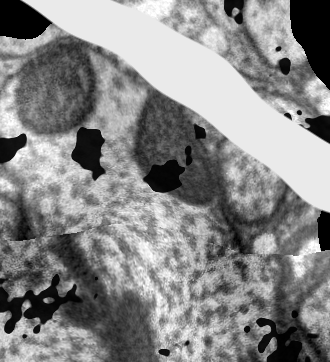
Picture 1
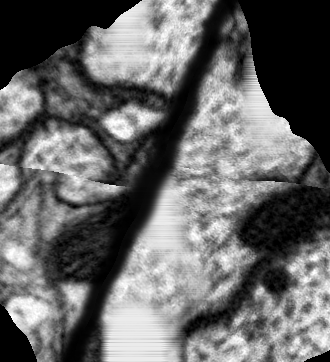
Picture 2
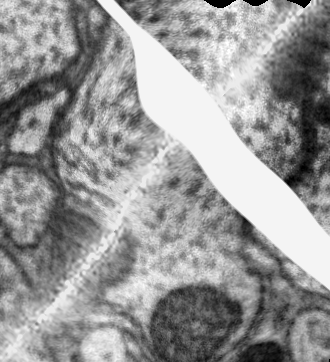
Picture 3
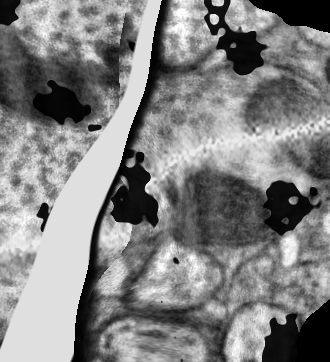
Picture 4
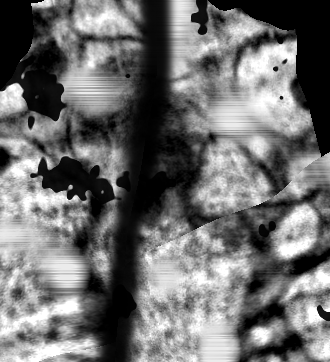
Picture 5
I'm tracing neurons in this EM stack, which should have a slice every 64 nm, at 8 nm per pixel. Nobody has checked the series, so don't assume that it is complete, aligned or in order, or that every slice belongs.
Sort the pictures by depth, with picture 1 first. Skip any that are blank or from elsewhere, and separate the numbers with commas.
1, 2, 3, 4, 5

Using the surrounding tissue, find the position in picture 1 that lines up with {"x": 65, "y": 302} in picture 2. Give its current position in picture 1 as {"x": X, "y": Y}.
{"x": 130, "y": 82}

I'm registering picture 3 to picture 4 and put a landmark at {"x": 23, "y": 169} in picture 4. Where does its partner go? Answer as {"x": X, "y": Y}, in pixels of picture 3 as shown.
{"x": 217, "y": 34}

